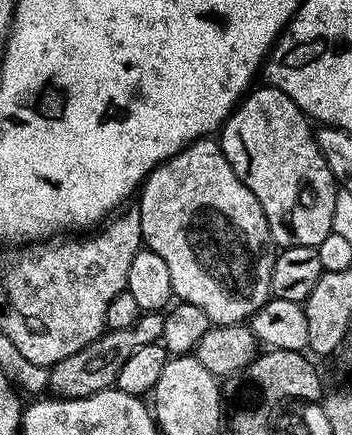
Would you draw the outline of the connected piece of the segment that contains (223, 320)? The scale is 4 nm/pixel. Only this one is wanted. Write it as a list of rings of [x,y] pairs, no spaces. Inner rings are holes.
[[[200,138],[188,144],[186,148],[182,148],[175,156],[171,156],[168,160],[164,160],[147,175],[147,179],[141,185],[141,191],[138,193],[139,209],[137,215],[141,222],[141,234],[143,235],[144,245],[150,251],[161,254],[161,258],[165,258],[165,266],[169,266],[169,282],[173,282],[173,293],[182,303],[198,306],[199,309],[205,310],[205,314],[211,320],[212,325],[216,324],[237,324],[246,321],[255,315],[255,311],[262,306],[267,299],[271,287],[269,286],[269,278],[271,267],[274,265],[276,253],[271,252],[273,249],[273,241],[271,231],[267,225],[265,214],[261,210],[261,202],[257,202],[255,195],[249,190],[249,186],[245,186],[241,182],[241,178],[237,178],[237,174],[233,170],[233,166],[229,166],[229,162],[225,158],[223,149],[218,143],[211,138]]]

